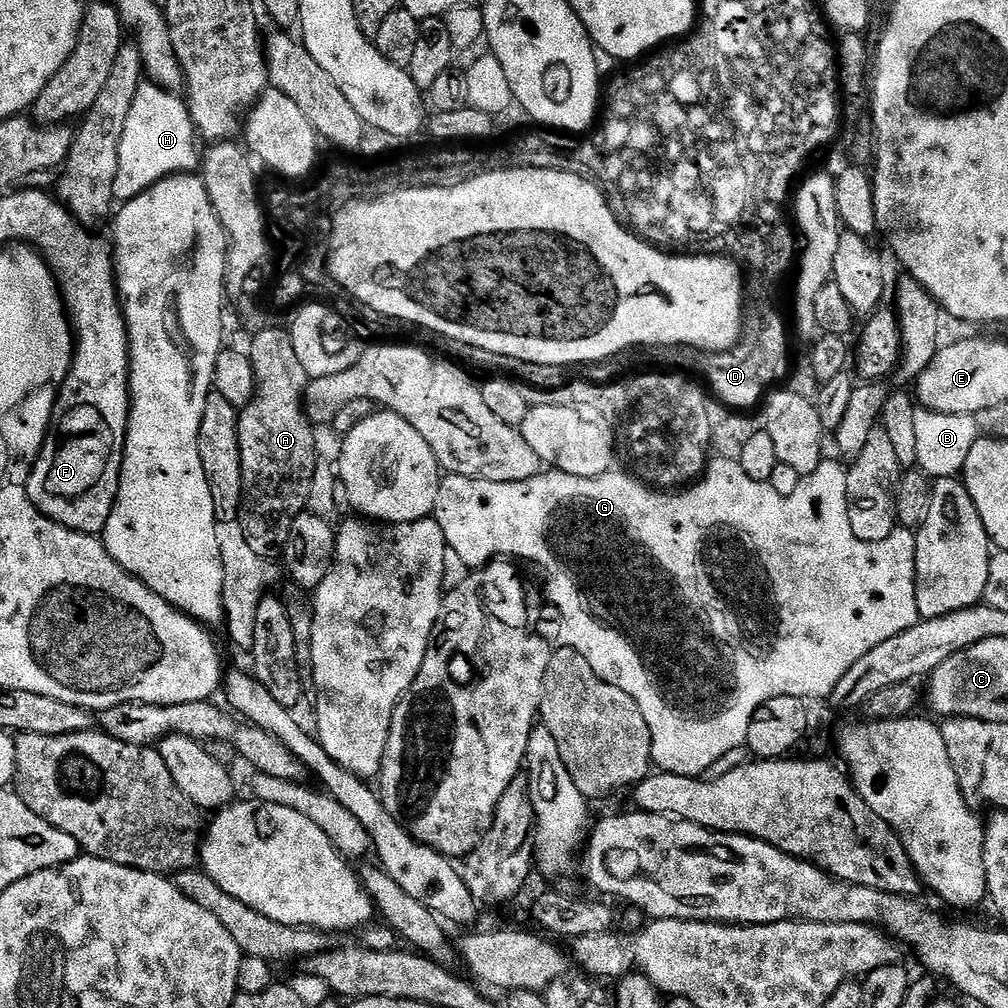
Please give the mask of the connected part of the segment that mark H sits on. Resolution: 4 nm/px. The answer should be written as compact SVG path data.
M151 82L141 83L138 94L134 94L126 126L122 129L122 142L118 146L118 172L112 191L117 201L133 200L166 176L197 171L202 160L201 153L196 153L198 133L192 125L187 103L176 96L179 95L175 91Z

